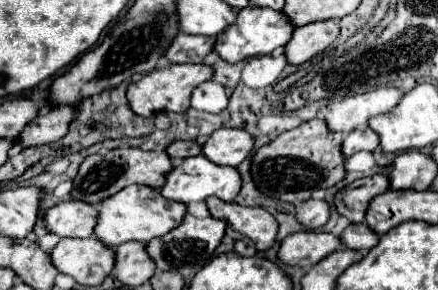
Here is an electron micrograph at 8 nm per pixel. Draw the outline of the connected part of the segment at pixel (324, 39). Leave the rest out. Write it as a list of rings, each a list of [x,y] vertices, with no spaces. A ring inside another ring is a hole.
[[[319,21],[305,27],[297,27],[293,39],[287,43],[287,61],[291,65],[301,65],[313,55],[325,51],[339,37],[337,21]]]

